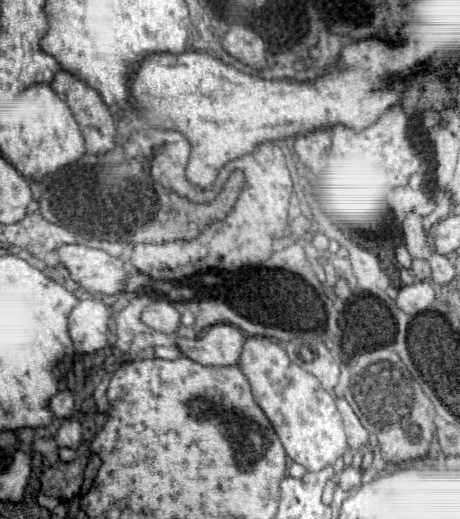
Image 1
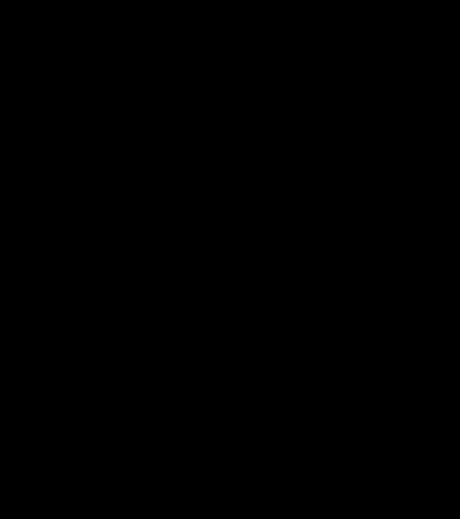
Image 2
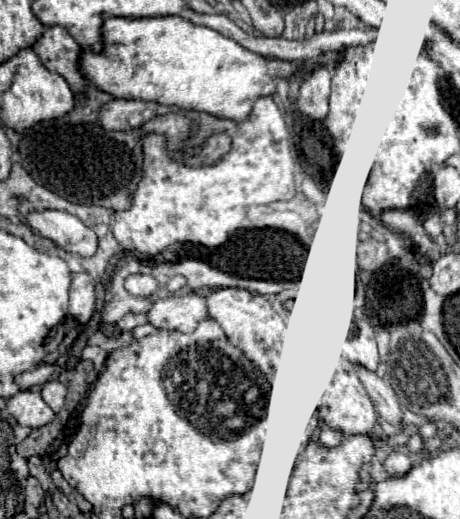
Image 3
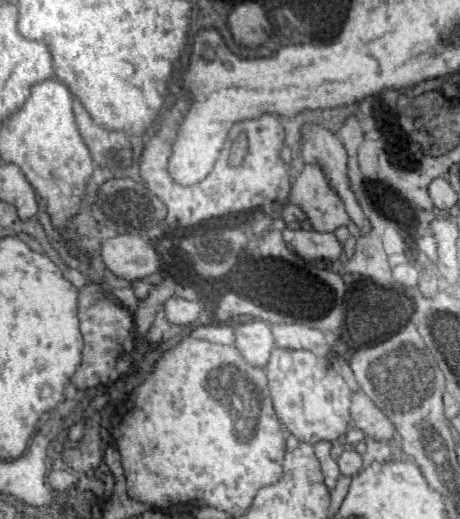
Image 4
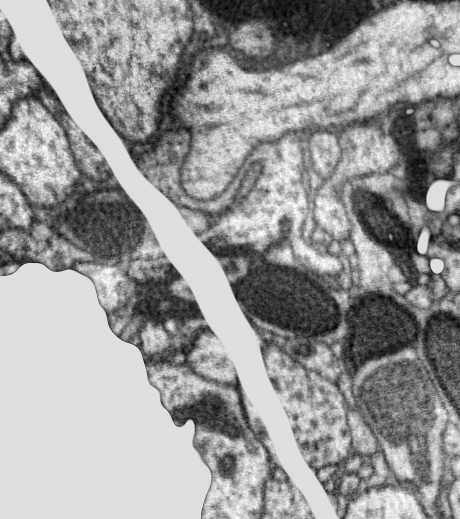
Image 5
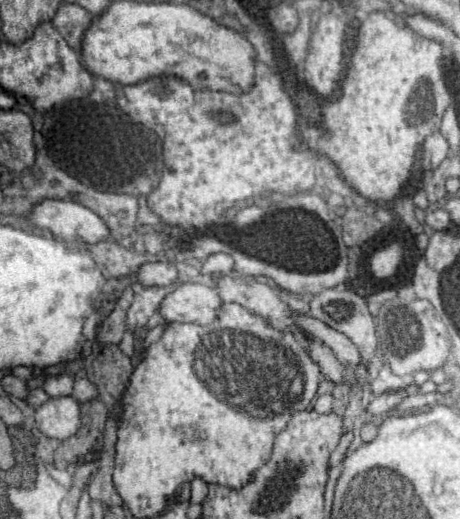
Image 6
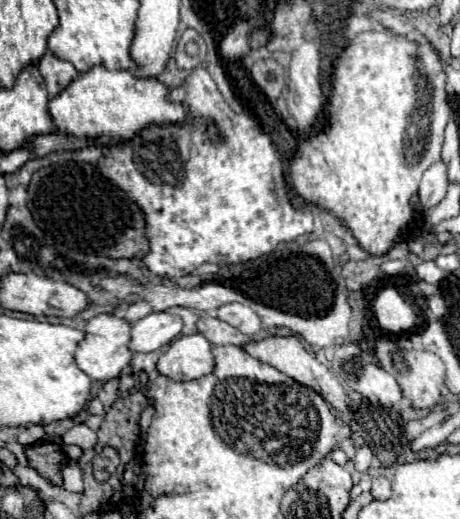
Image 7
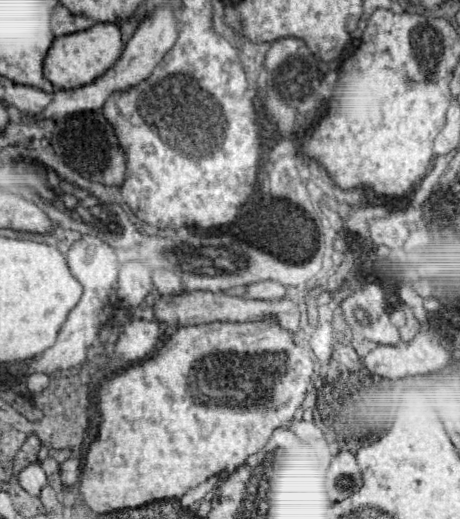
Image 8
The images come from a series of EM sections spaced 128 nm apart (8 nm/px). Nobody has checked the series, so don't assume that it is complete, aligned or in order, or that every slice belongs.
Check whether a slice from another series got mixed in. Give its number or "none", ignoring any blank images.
none

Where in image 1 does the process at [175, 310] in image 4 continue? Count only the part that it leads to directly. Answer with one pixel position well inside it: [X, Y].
[161, 317]

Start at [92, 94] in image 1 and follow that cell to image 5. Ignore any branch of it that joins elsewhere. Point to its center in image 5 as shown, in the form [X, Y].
[96, 161]

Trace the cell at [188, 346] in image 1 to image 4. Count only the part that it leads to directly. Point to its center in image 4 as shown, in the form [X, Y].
[254, 340]

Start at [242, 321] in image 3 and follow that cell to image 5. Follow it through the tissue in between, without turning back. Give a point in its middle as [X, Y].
[312, 416]

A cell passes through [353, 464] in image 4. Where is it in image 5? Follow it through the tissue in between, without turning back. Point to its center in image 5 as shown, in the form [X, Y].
[348, 485]

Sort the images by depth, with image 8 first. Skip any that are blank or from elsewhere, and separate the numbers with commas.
8, 7, 6, 3, 1, 5, 4

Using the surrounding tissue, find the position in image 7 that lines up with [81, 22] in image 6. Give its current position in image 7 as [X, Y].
[72, 82]

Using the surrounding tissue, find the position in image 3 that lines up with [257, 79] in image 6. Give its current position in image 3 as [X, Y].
[246, 92]

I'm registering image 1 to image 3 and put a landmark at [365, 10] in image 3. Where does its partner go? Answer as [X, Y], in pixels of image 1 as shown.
[380, 49]

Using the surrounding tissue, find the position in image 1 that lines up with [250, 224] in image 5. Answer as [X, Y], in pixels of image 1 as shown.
[238, 234]

